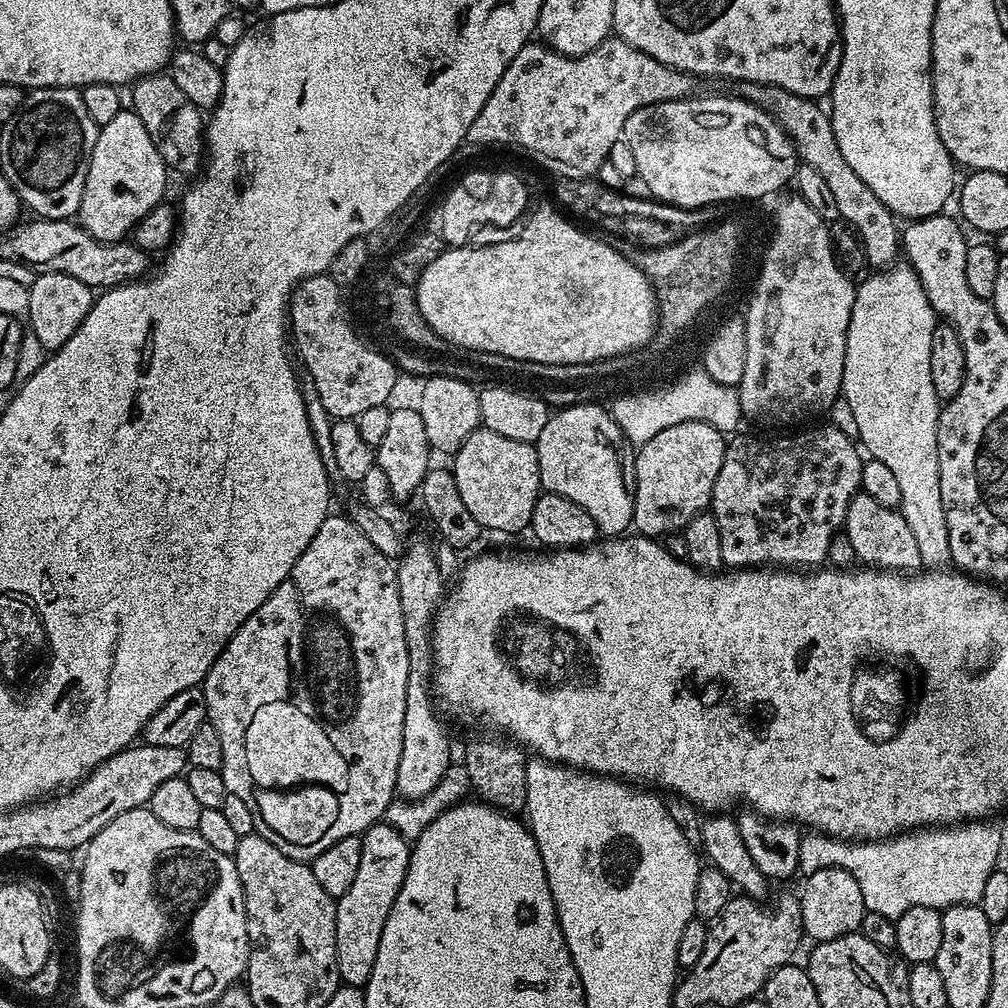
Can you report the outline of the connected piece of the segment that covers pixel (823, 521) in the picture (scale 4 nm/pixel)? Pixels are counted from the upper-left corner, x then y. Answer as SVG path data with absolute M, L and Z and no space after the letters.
M833 426L812 428L809 432L800 431L804 430L793 431L796 432L793 436L776 436L773 440L763 440L760 436L740 436L741 434L736 434L727 441L722 458L722 470L718 470L718 478L714 482L710 511L713 518L718 522L718 535L722 538L722 559L729 569L783 566L785 569L792 570L797 566L804 566L800 564L820 566L827 561L830 542L835 538L836 533L843 529L846 510L850 506L850 502L856 497L856 493L861 491L860 465L862 463L862 452L852 438L842 434L841 430Z

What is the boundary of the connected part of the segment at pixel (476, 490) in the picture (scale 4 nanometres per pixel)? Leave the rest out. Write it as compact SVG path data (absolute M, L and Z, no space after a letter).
M483 426L477 428L470 438L454 453L450 471L454 482L458 482L458 494L462 503L470 509L470 515L480 523L481 529L492 532L520 532L529 527L534 514L534 502L538 502L540 493L540 471L535 444L514 442L514 438L502 438Z

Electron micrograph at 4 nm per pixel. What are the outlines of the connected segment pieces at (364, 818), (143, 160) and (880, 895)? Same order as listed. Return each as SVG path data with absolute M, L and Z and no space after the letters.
M330 514L322 522L318 534L314 534L310 546L306 546L306 550L302 550L298 562L294 562L290 574L281 582L278 590L274 590L274 594L270 594L270 598L266 598L266 602L262 602L262 606L258 606L258 610L254 610L254 614L250 614L250 618L246 618L246 622L242 622L242 626L228 639L227 646L220 651L220 657L214 662L214 666L210 666L202 685L206 694L207 723L212 724L214 730L218 730L218 738L222 738L224 781L229 793L242 798L242 802L246 802L246 806L250 806L250 810L256 815L256 832L258 835L266 838L266 842L278 846L278 850L282 850L282 854L286 854L295 860L310 862L318 854L322 854L322 850L326 850L326 846L334 846L334 842L342 842L342 838L359 837L370 825L385 819L388 807L392 805L396 796L398 758L402 758L402 718L406 718L406 678L409 674L410 658L406 650L406 630L404 629L404 619L402 618L402 602L398 594L398 578L396 577L393 561L384 557L382 551L378 550L378 547L374 546L374 543L370 542L370 539L366 538L365 534L362 534L362 530L347 515L336 516L336 514Z
M121 110L111 122L99 125L99 130L94 142L94 154L90 154L90 166L86 170L86 190L82 190L78 223L94 239L115 244L123 241L140 219L165 199L164 187L168 184L170 169L146 132L142 119L133 110Z
M965 822L951 826L929 826L890 836L886 840L840 840L815 830L801 835L798 846L800 872L807 874L837 868L851 874L862 890L862 902L867 911L893 918L906 914L914 906L945 909L959 904L979 904L986 878L997 871L1000 860L1000 828L992 822Z

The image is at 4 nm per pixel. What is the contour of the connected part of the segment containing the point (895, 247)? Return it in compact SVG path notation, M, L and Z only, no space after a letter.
M741 80L735 85L734 92L741 100L757 104L763 112L770 113L780 123L781 130L792 139L792 144L796 147L799 163L818 170L821 178L830 185L840 220L852 224L853 230L860 235L864 256L873 264L871 267L876 270L889 267L902 248L902 236L898 228L896 232L897 217L886 206L882 206L878 198L874 198L874 190L870 190L870 186L866 186L866 182L854 174L854 169L846 166L846 158L842 158L842 150L838 150L838 138L834 138L831 115L825 109L823 112L816 100L790 94L790 90L782 90L778 86Z

